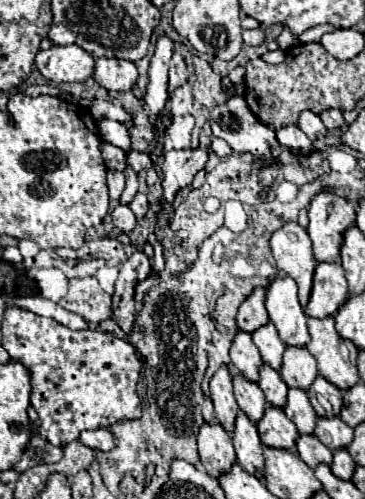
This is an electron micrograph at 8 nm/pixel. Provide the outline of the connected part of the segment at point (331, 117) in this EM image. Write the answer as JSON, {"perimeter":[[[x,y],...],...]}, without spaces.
{"perimeter":[[[324,110],[324,112],[320,114],[320,118],[322,118],[322,122],[324,122],[324,126],[326,126],[328,130],[332,130],[332,128],[342,128],[342,124],[344,124],[344,118],[342,118],[342,112],[340,112],[340,110]]]}

